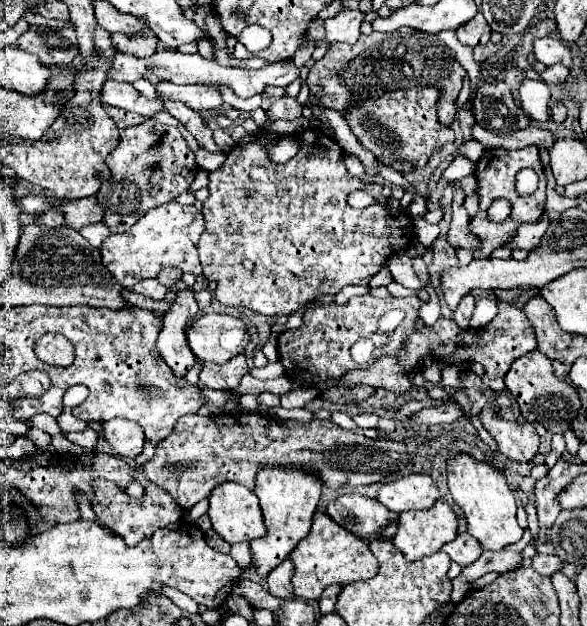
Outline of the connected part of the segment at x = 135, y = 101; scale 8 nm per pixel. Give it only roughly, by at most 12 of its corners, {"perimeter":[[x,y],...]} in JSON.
{"perimeter":[[104,82],[102,104],[150,118],[162,110],[132,84]]}

